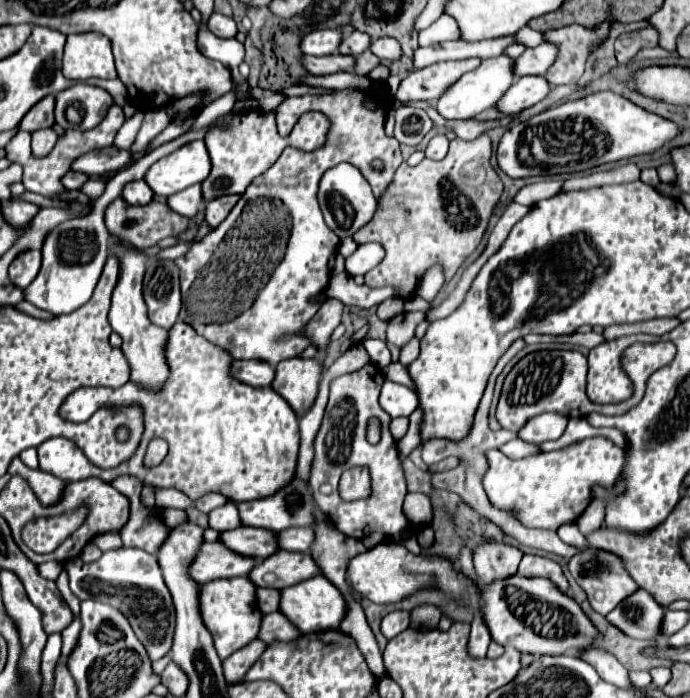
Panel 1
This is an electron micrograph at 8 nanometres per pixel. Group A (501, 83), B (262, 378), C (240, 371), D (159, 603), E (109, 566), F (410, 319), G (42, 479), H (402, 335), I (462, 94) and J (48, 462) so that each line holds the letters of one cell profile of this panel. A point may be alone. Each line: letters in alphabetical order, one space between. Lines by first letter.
A I
B C
D E
F H
G
J

